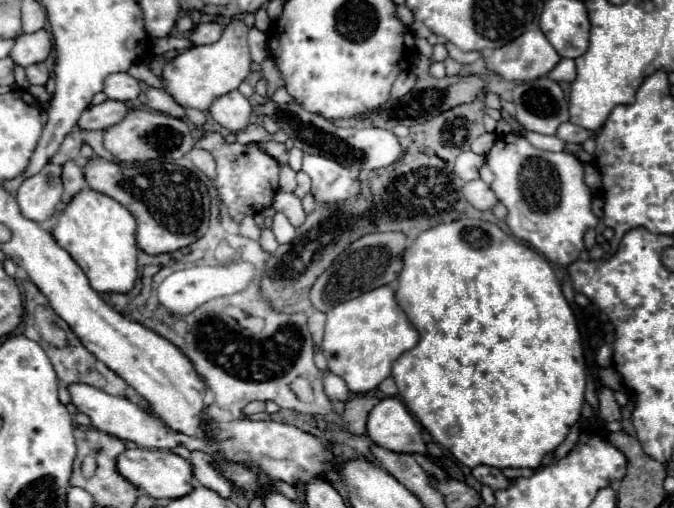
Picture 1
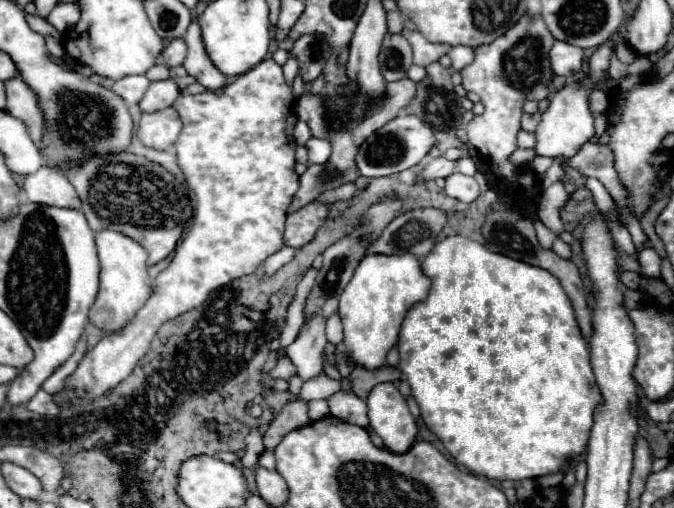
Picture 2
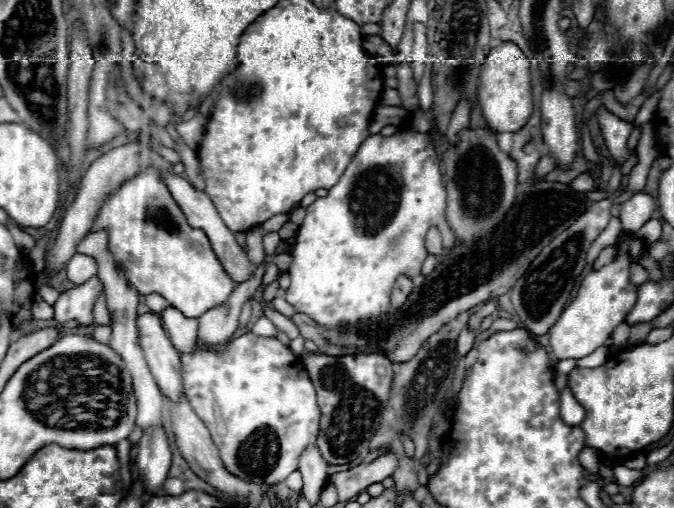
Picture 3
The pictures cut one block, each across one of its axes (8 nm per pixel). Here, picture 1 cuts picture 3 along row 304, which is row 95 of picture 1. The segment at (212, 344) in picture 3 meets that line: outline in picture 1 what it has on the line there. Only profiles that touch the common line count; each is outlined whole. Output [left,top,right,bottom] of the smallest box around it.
[208,90,252,132]

